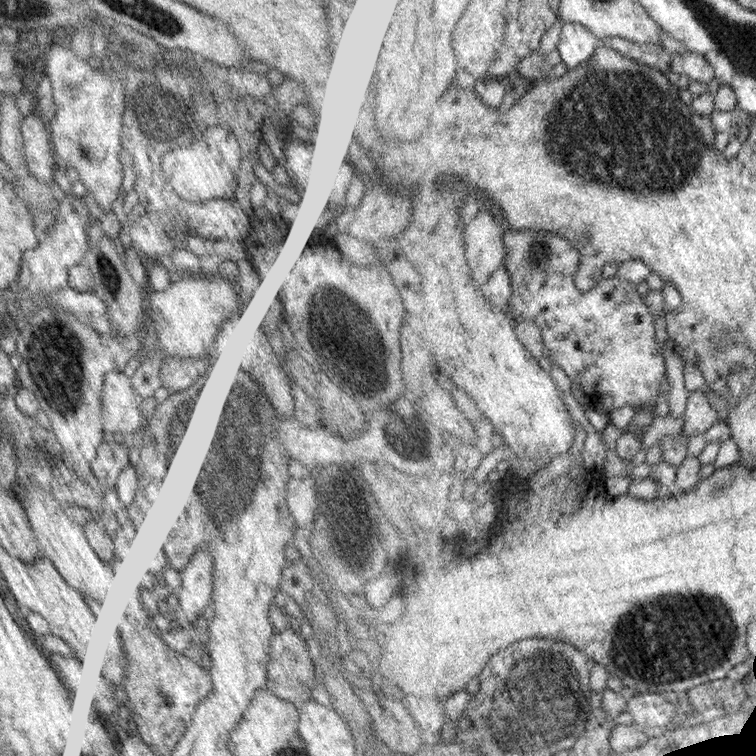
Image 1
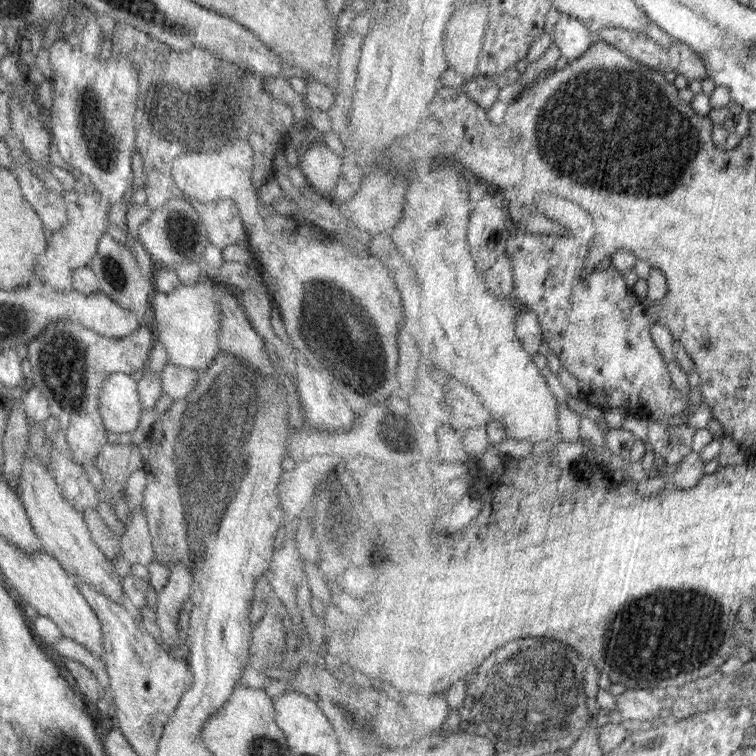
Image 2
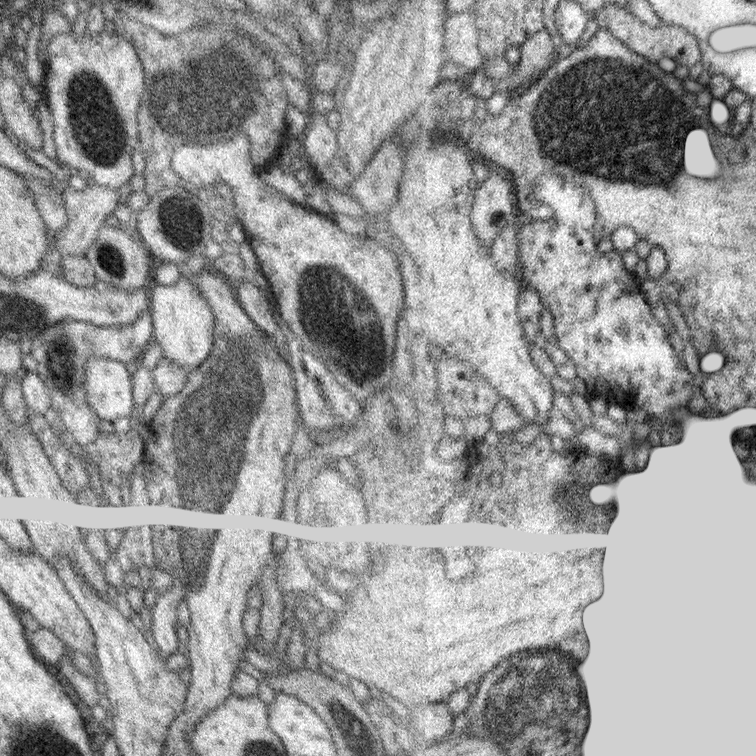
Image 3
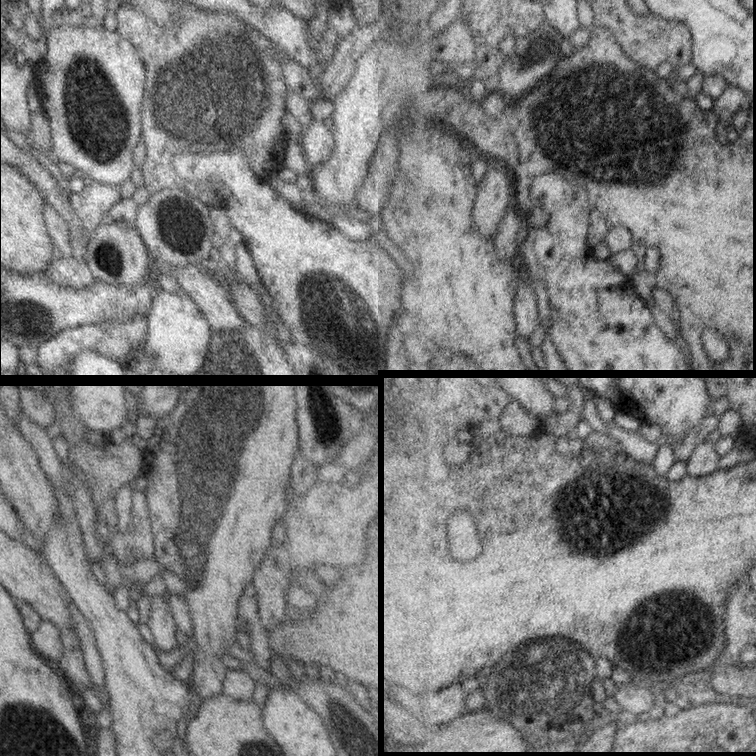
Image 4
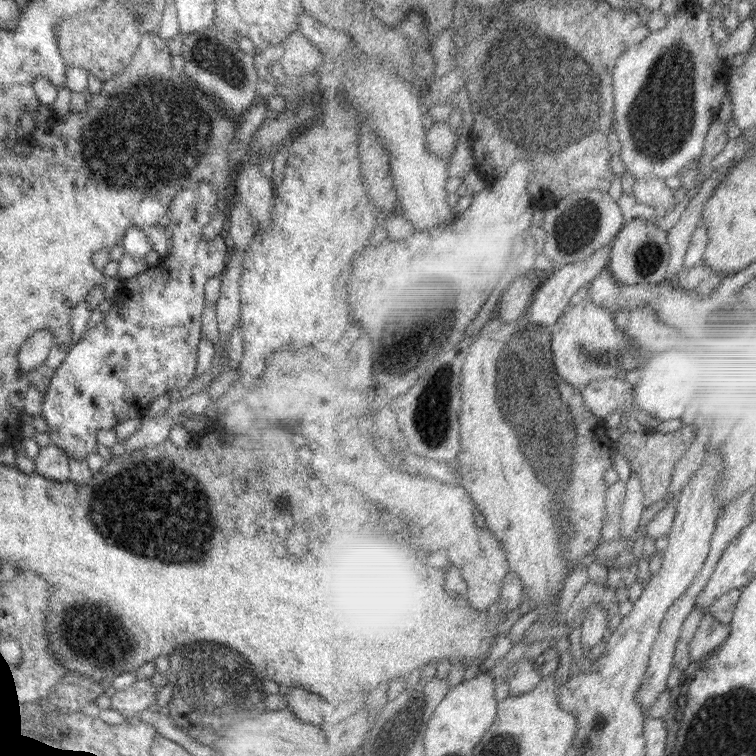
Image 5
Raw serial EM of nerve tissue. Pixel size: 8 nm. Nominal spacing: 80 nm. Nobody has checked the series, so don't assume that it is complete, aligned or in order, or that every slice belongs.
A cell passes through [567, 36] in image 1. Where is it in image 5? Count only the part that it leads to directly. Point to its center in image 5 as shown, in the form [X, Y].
[193, 8]

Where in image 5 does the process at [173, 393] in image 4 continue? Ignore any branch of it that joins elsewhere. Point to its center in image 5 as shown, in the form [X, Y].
[607, 396]

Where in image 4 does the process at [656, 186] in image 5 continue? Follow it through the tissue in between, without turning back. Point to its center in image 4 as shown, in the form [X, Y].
[90, 204]

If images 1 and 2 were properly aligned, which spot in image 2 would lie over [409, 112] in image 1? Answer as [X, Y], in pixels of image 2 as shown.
[398, 108]

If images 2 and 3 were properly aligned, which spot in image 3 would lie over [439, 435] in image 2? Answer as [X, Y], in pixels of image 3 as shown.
[439, 424]

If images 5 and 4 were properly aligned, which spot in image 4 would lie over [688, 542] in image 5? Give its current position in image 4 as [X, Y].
[67, 550]

